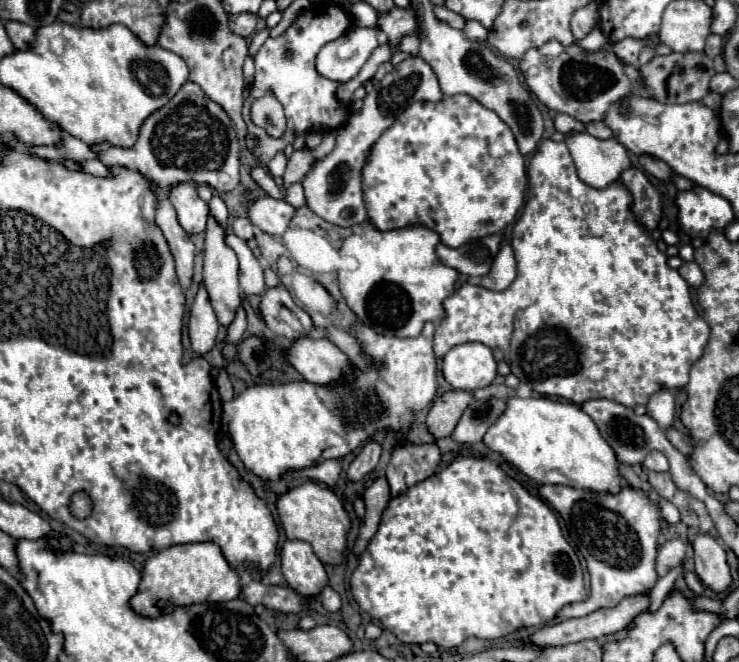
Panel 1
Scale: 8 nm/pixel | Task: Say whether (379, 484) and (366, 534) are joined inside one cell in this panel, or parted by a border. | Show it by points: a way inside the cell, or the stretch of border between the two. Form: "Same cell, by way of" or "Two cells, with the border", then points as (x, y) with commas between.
Same cell, by way of (373, 509)

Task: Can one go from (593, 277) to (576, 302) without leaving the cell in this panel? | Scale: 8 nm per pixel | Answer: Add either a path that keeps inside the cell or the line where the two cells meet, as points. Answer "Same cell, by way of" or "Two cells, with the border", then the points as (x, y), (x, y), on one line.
Same cell, by way of (572, 286)

